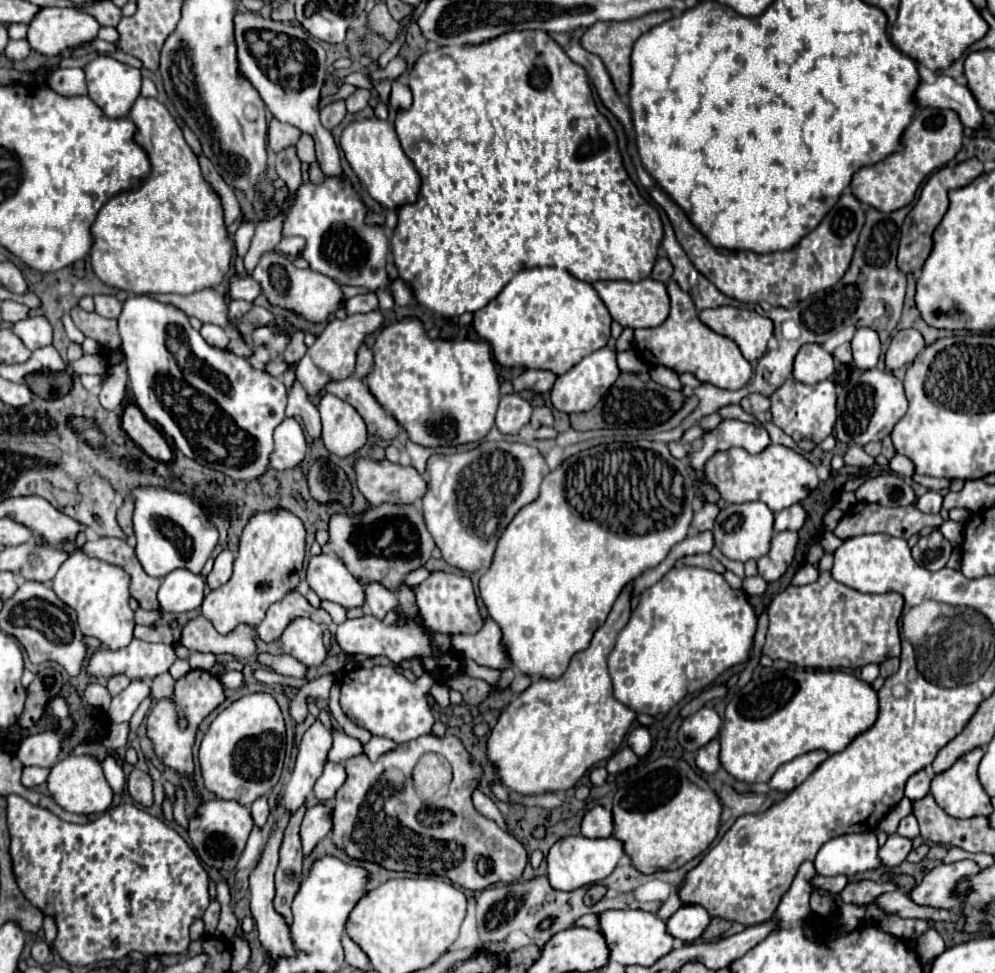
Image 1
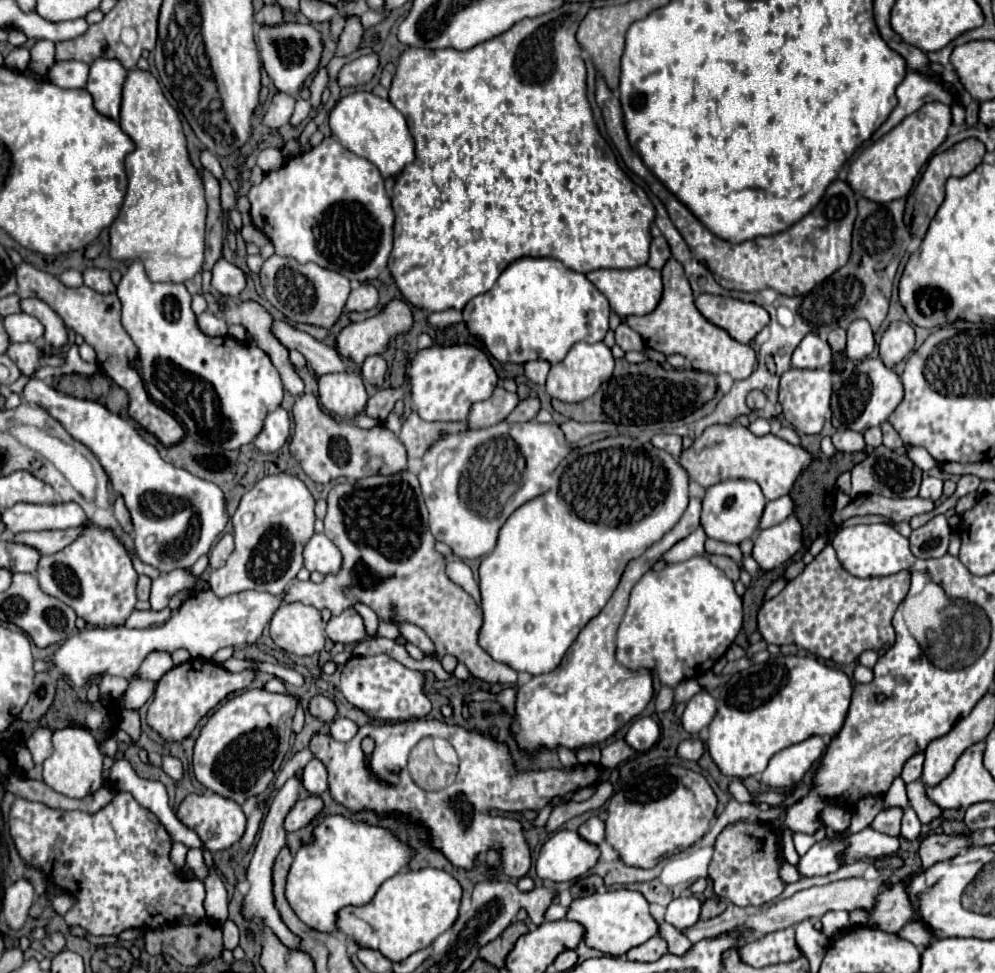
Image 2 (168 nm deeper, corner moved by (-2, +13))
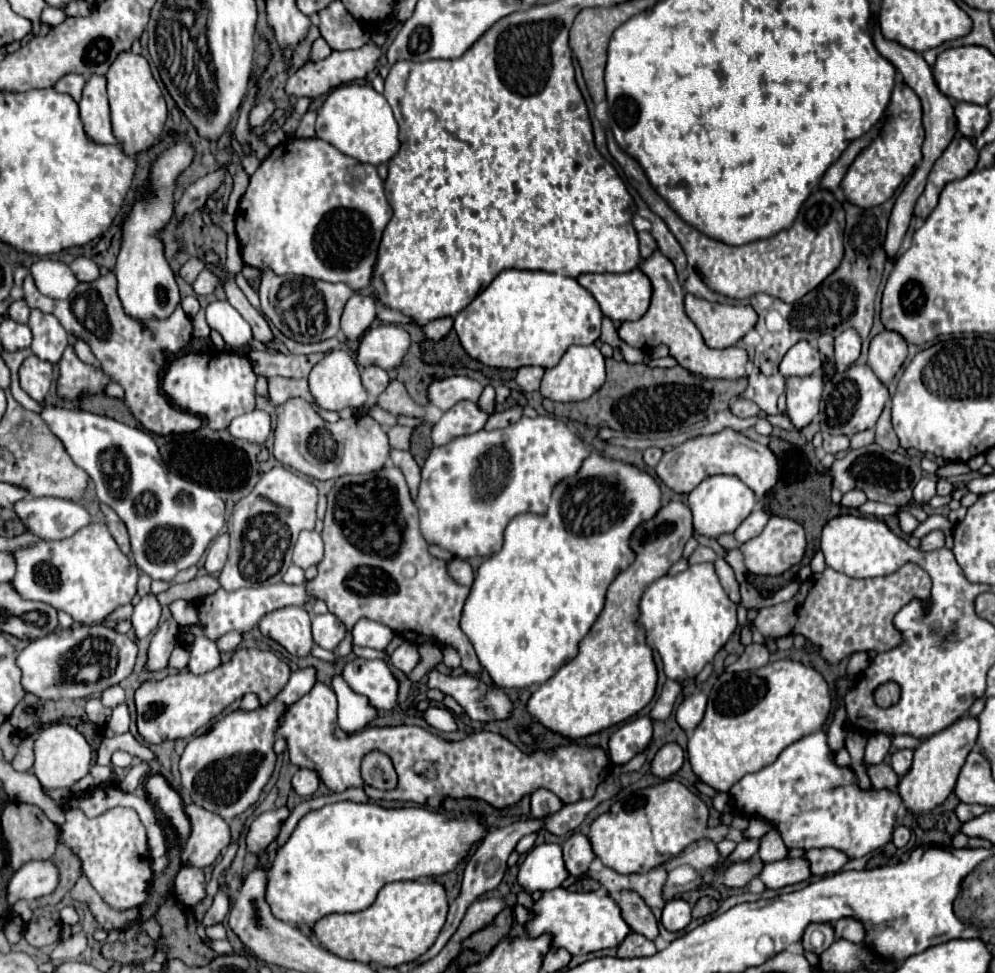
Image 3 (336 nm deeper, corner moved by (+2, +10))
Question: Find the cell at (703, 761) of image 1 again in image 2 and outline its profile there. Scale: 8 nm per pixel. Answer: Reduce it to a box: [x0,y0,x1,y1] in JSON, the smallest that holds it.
[678,740,704,760]

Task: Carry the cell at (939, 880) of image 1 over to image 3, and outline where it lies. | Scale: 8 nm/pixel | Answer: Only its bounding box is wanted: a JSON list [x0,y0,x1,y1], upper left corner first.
[832,919,866,943]

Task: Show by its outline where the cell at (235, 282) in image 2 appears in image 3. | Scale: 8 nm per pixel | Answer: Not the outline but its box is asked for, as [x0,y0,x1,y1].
[192,269,218,295]

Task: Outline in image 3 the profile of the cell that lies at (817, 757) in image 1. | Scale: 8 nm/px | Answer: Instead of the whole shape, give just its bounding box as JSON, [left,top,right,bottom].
[730,731,900,859]

